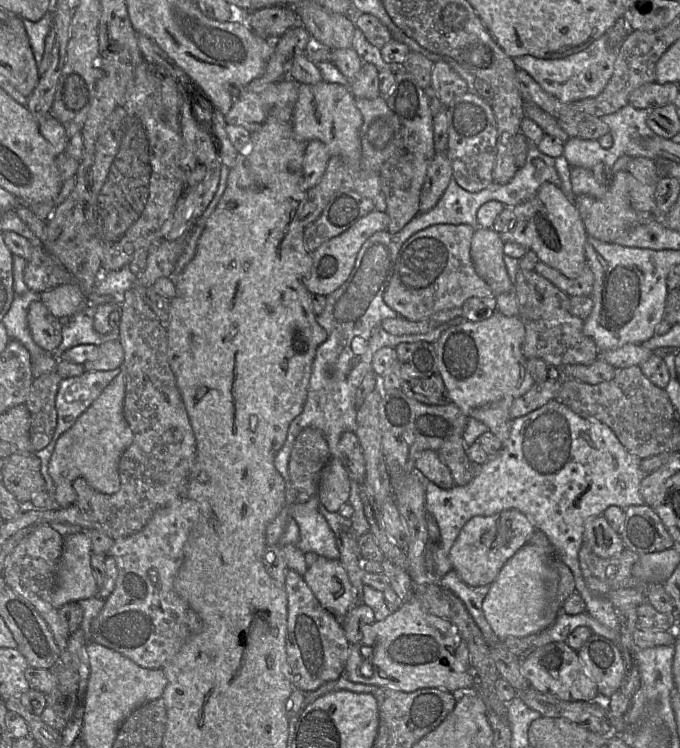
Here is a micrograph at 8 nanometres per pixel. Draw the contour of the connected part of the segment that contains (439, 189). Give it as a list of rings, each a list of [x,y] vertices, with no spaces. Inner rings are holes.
[[[436,152],[431,160],[420,196],[420,213],[425,213],[436,206],[451,179],[452,166],[447,152]]]

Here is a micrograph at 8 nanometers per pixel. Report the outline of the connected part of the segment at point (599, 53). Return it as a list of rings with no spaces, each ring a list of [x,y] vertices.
[[[606,33],[585,50],[561,59],[540,59],[525,55],[512,58],[518,69],[526,71],[541,88],[562,102],[573,102],[599,95],[614,71],[618,47],[611,47]]]

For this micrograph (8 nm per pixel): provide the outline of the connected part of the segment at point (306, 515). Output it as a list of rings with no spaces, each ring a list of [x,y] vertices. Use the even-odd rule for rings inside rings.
[[[311,497],[304,503],[286,503],[288,513],[299,527],[297,546],[304,554],[313,552],[331,560],[340,560],[336,536],[318,506],[318,497]]]

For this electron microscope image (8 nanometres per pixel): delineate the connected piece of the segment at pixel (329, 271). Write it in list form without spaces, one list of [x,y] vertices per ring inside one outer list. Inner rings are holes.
[[[374,210],[355,222],[349,229],[335,236],[311,253],[312,267],[303,279],[311,294],[327,296],[338,289],[349,277],[363,243],[375,232],[387,230],[389,216],[386,212]]]

